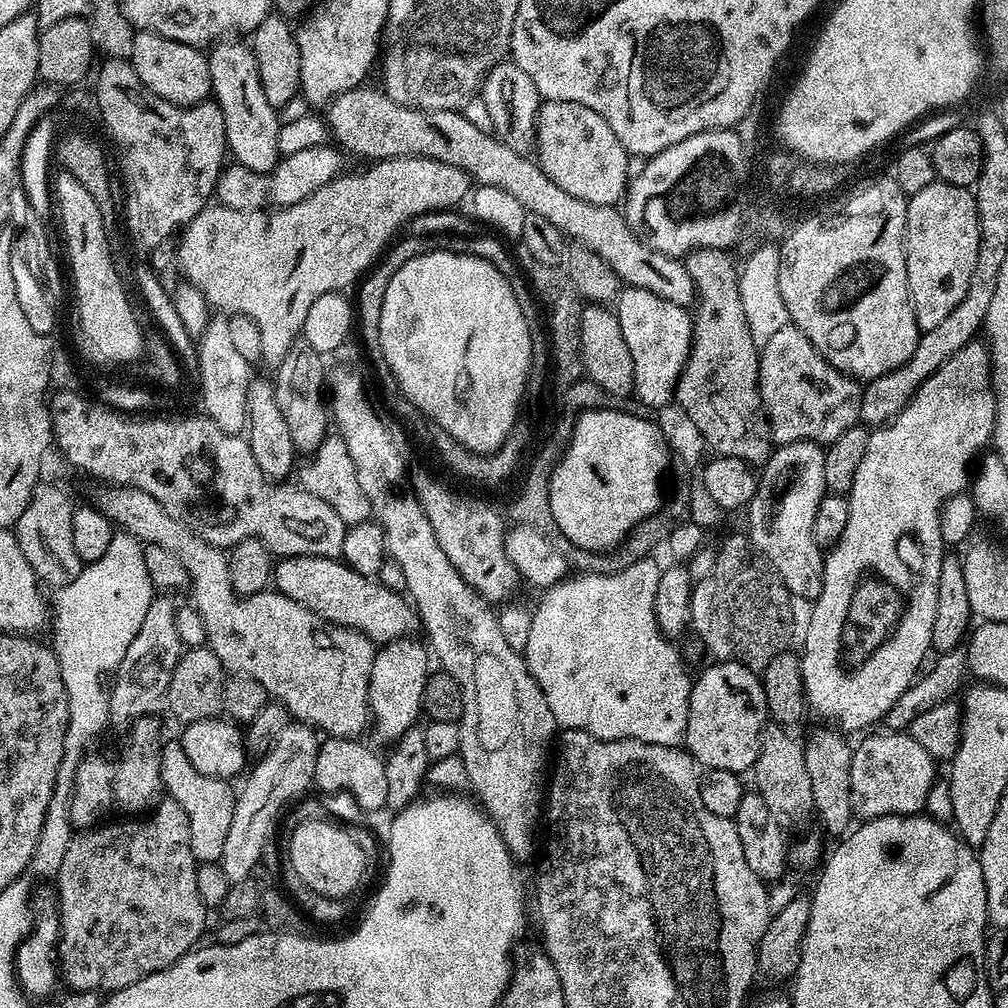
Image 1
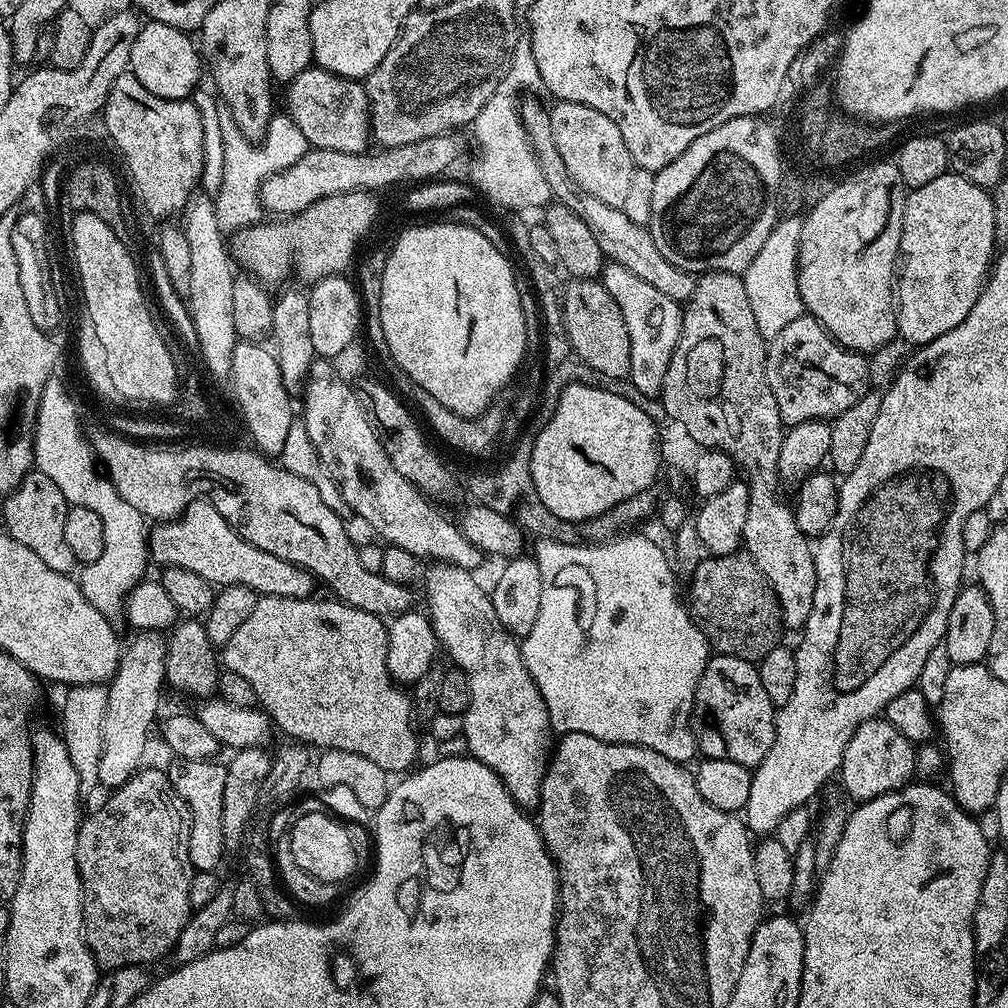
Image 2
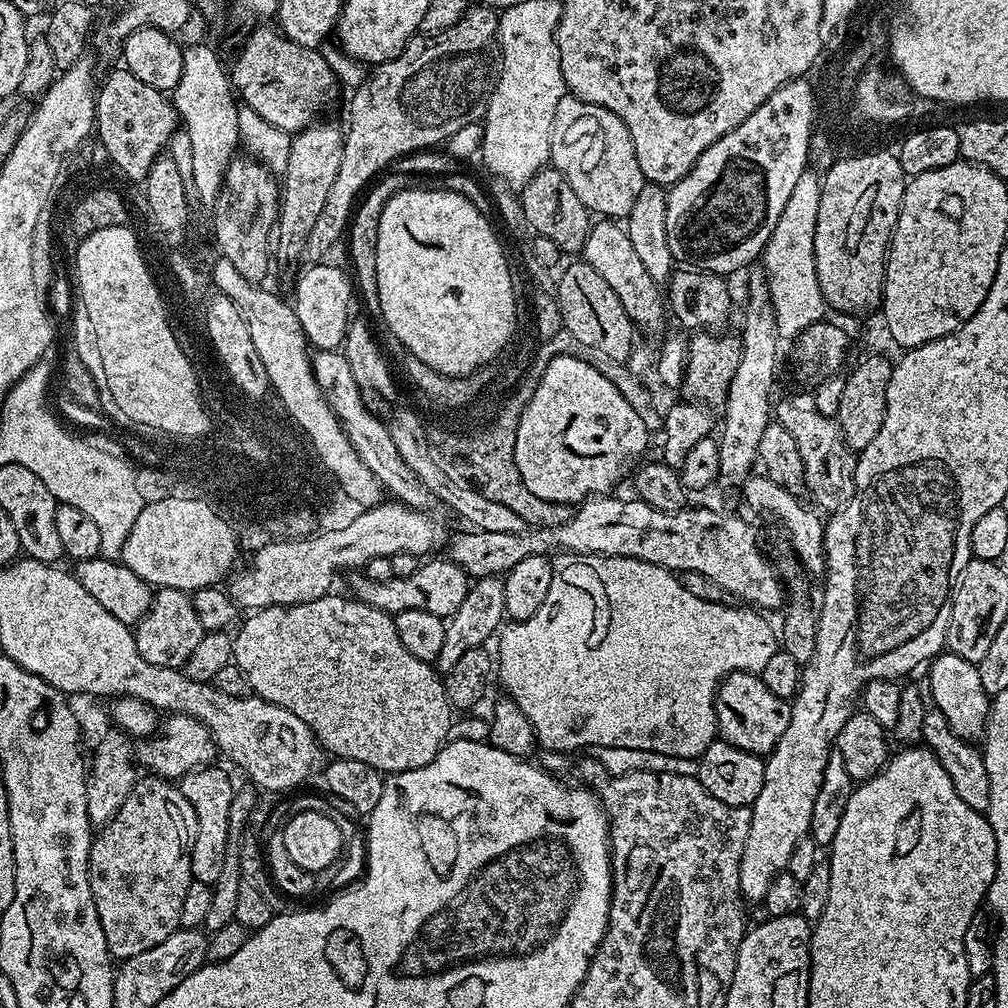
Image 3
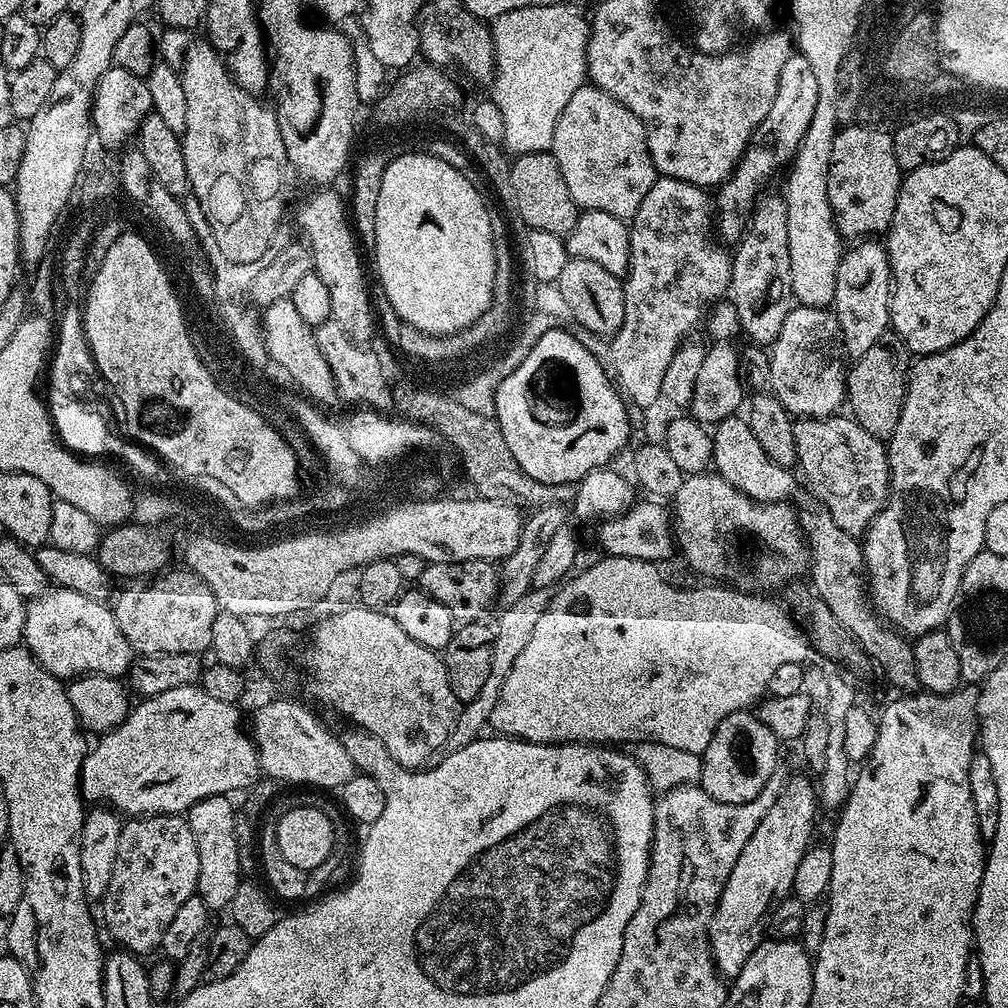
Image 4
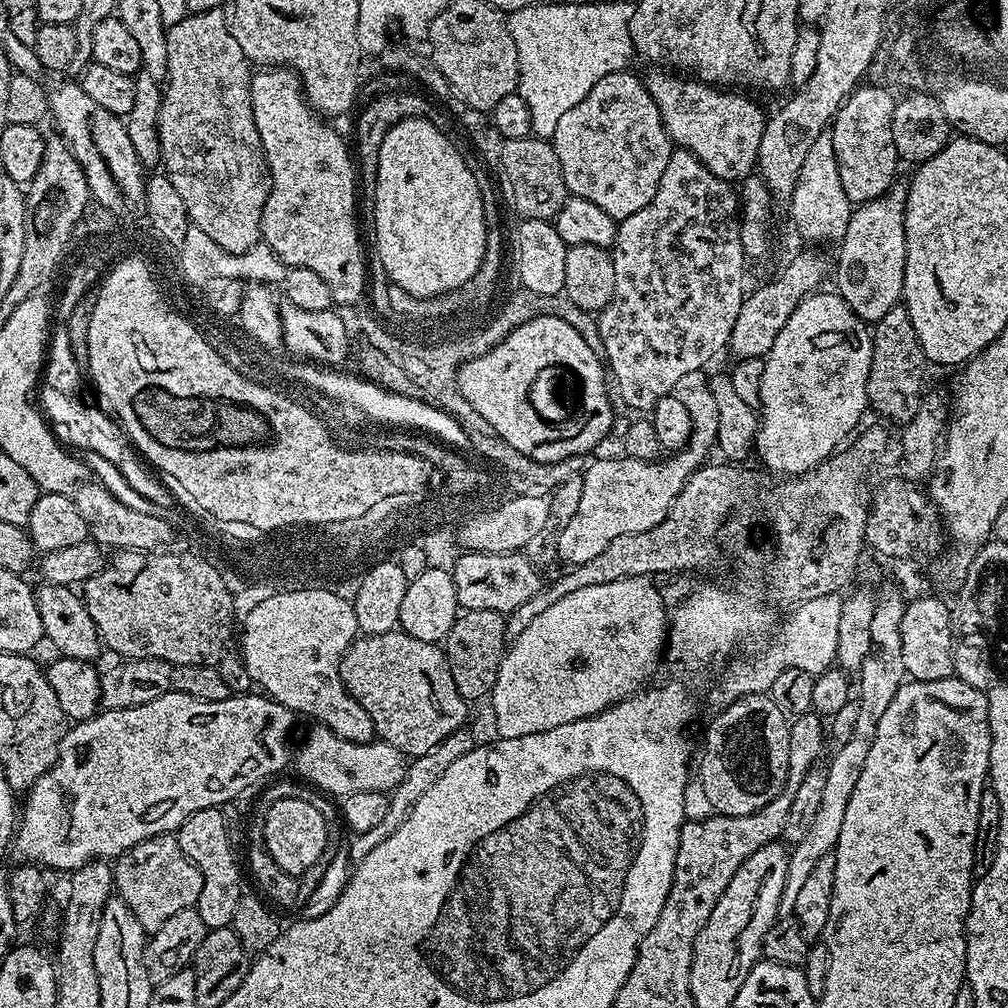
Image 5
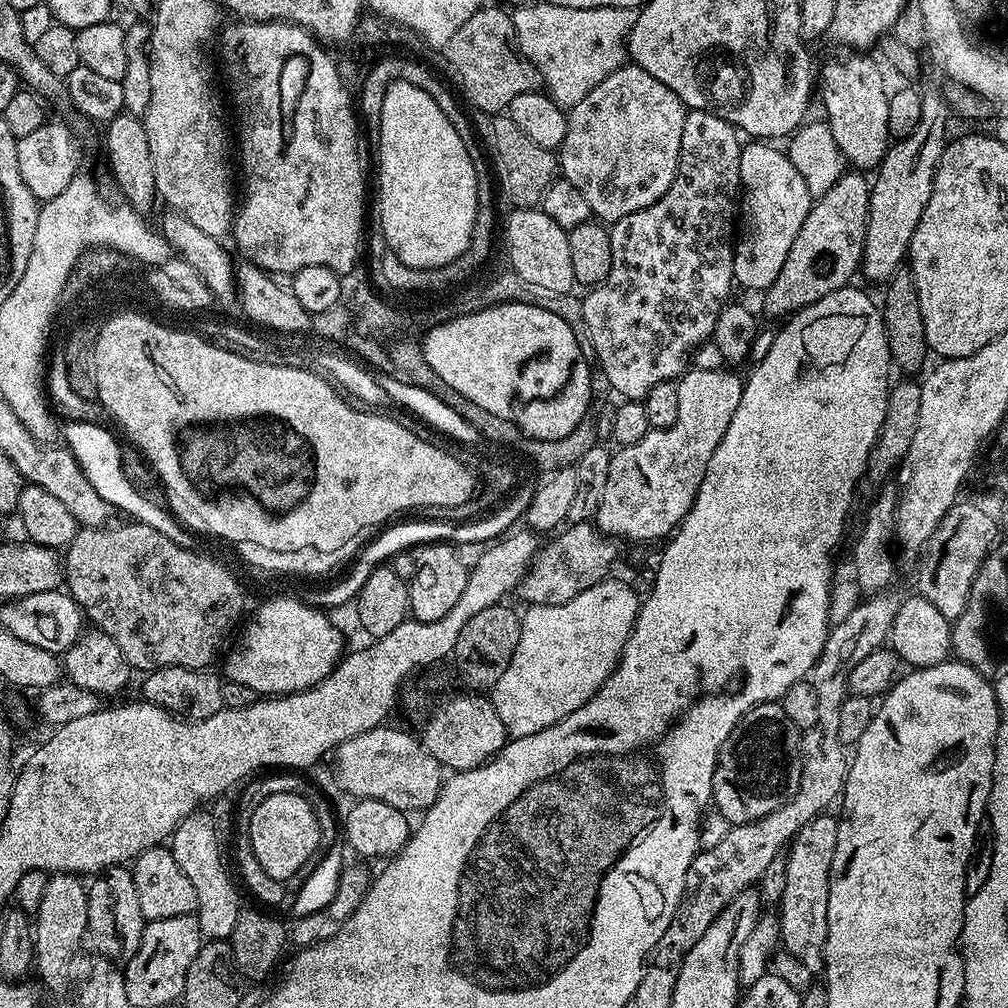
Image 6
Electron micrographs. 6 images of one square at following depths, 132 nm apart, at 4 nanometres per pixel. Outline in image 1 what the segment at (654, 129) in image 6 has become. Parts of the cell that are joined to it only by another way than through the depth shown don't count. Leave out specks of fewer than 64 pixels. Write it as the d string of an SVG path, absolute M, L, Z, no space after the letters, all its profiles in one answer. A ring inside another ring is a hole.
M544 100L536 116L535 159L540 169L562 190L582 198L582 202L594 202L598 206L616 206L621 203L629 179L626 172L627 152L618 142L618 134L610 130L606 118L578 102Z

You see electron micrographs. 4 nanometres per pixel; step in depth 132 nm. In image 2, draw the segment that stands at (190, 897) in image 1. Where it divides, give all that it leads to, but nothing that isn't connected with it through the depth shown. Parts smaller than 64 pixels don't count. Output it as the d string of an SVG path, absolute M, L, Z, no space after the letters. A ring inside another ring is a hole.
M141 767L126 781L120 788L111 793L112 796L97 812L92 812L83 817L78 830L78 850L76 851L76 861L78 862L78 874L80 875L80 885L84 891L84 933L88 939L90 950L94 954L97 964L101 969L111 970L113 968L125 968L126 966L152 966L155 960L167 957L172 948L178 942L178 934L188 924L188 919L192 917L194 911L190 902L190 882L192 881L193 866L190 862L190 814L186 802L174 790L170 782L167 771L161 768Z

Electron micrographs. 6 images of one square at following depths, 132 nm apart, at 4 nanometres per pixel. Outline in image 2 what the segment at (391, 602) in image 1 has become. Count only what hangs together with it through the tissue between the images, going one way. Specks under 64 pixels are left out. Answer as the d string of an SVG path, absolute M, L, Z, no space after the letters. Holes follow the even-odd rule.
M207 500L194 501L180 516L153 528L156 529L153 532L151 529L148 536L148 554L153 565L190 570L214 586L241 584L260 596L306 600L318 588L312 573L302 566L274 558L274 554L266 554L266 550L258 550L258 546L246 542Z

